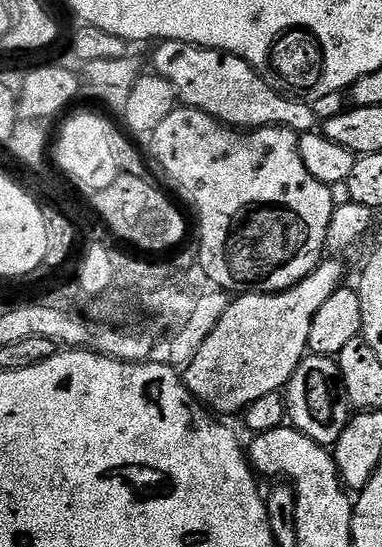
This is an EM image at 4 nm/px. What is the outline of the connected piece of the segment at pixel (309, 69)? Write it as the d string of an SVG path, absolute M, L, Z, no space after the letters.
M298 22L298 26L286 26L286 30L278 30L278 34L270 38L266 62L254 70L278 94L307 104L321 103L323 99L318 95L318 86L326 82L326 42L318 38L314 26L302 26L302 22Z

